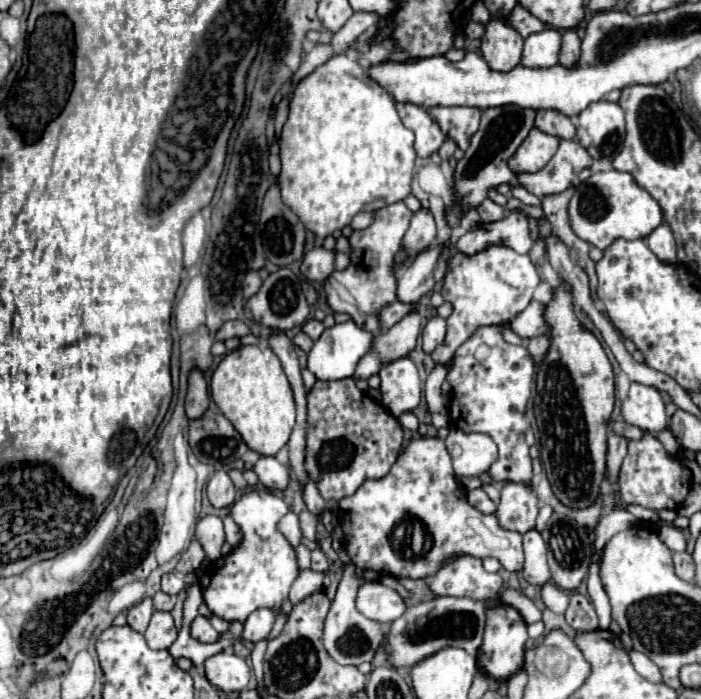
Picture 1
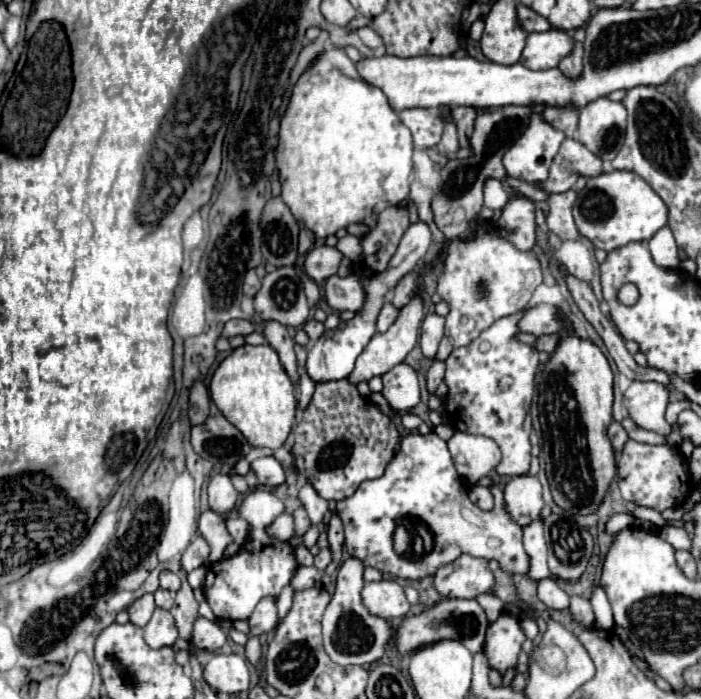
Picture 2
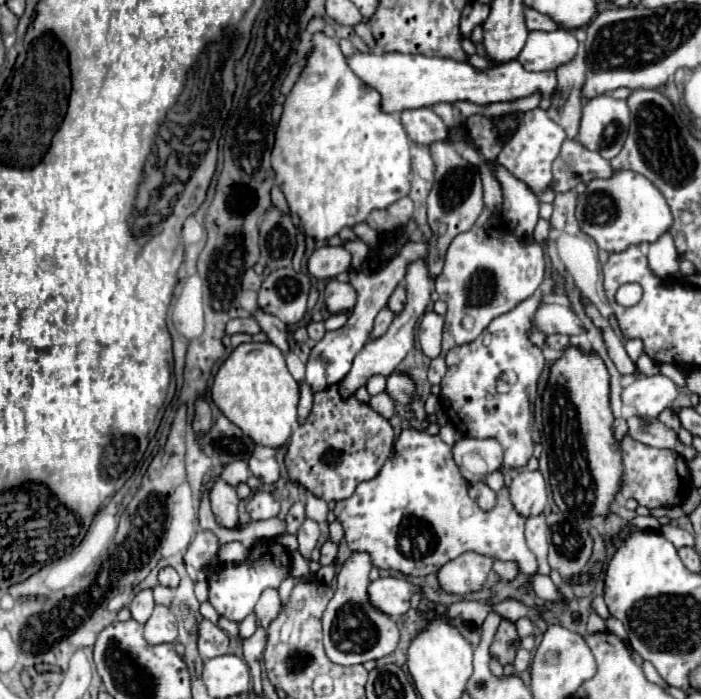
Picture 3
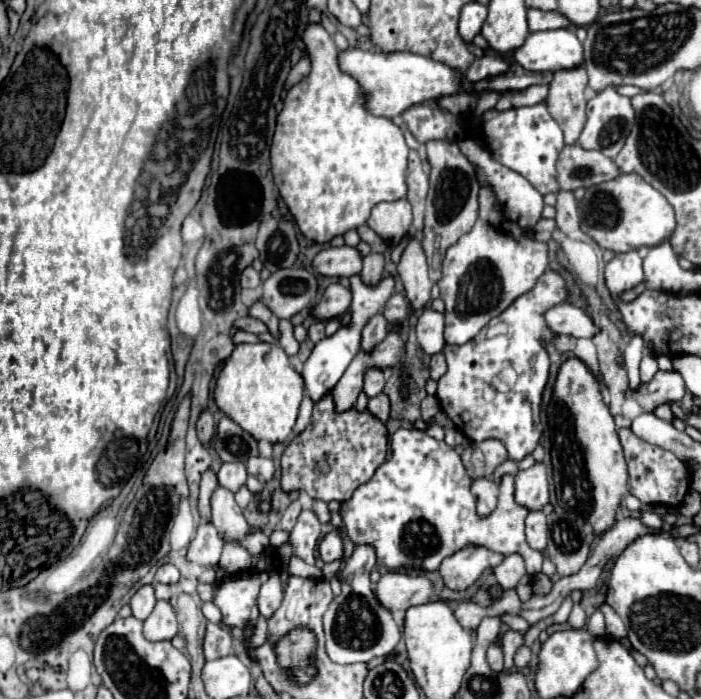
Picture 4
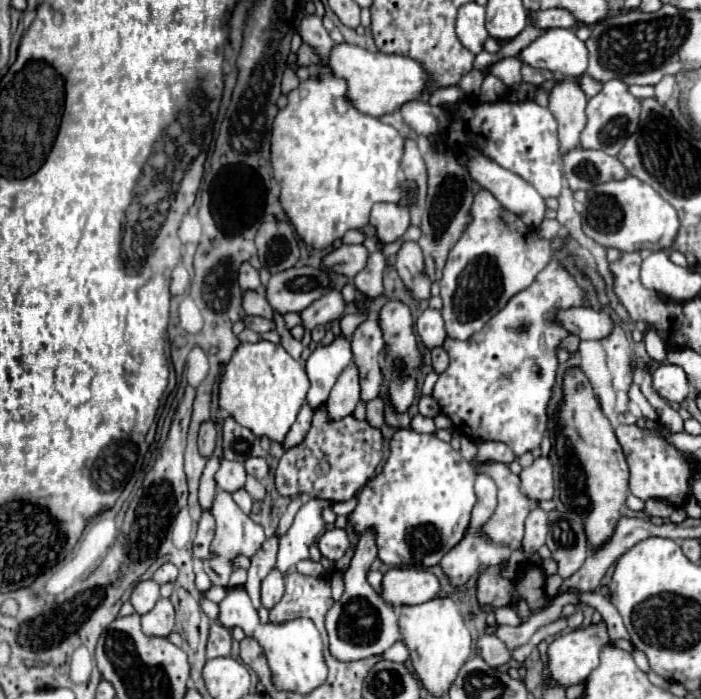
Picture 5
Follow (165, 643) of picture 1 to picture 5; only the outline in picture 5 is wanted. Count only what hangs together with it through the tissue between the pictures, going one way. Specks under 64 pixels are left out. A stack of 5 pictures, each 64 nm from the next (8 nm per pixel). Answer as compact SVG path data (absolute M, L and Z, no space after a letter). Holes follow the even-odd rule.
M160 598L156 606L142 616L142 632L146 636L168 636L174 630L174 606L168 598Z

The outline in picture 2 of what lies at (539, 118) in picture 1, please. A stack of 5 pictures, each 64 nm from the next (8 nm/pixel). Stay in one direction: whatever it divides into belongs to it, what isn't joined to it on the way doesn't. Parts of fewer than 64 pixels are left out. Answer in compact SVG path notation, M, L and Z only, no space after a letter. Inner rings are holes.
M548 106L542 116L558 130L566 134L566 138L574 138L578 128L578 108L576 106Z

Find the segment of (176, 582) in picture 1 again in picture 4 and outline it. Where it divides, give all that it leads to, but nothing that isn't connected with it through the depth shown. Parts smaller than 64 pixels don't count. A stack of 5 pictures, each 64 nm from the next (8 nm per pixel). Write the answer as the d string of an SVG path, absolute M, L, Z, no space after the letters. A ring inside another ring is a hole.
M164 564L158 568L156 576L154 576L154 582L162 582L162 584L172 584L172 582L178 582L180 574L178 574L178 568L172 566L172 564Z

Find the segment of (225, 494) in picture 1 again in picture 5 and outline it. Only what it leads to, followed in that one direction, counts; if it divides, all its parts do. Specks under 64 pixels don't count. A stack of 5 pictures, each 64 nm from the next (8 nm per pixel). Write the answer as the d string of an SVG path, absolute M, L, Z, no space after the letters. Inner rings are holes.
M220 492L214 498L212 514L216 518L216 534L214 534L214 540L212 540L212 552L216 552L216 556L212 560L202 560L202 570L208 574L212 586L216 586L216 584L228 582L230 574L234 572L232 560L236 556L248 556L248 558L252 558L260 550L260 546L264 544L266 536L264 536L262 526L256 524L256 522L252 522L250 516L244 514L238 508L238 504L232 500L232 494L228 494L228 492Z

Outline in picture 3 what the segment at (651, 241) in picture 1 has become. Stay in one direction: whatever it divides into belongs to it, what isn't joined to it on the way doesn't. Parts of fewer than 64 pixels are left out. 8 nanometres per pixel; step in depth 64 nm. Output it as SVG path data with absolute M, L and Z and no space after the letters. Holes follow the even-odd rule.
M664 234L660 236L660 240L656 240L652 244L654 248L654 274L664 280L664 276L678 276L676 270L678 268L678 252L676 252L676 246L674 246L674 240L670 234Z

